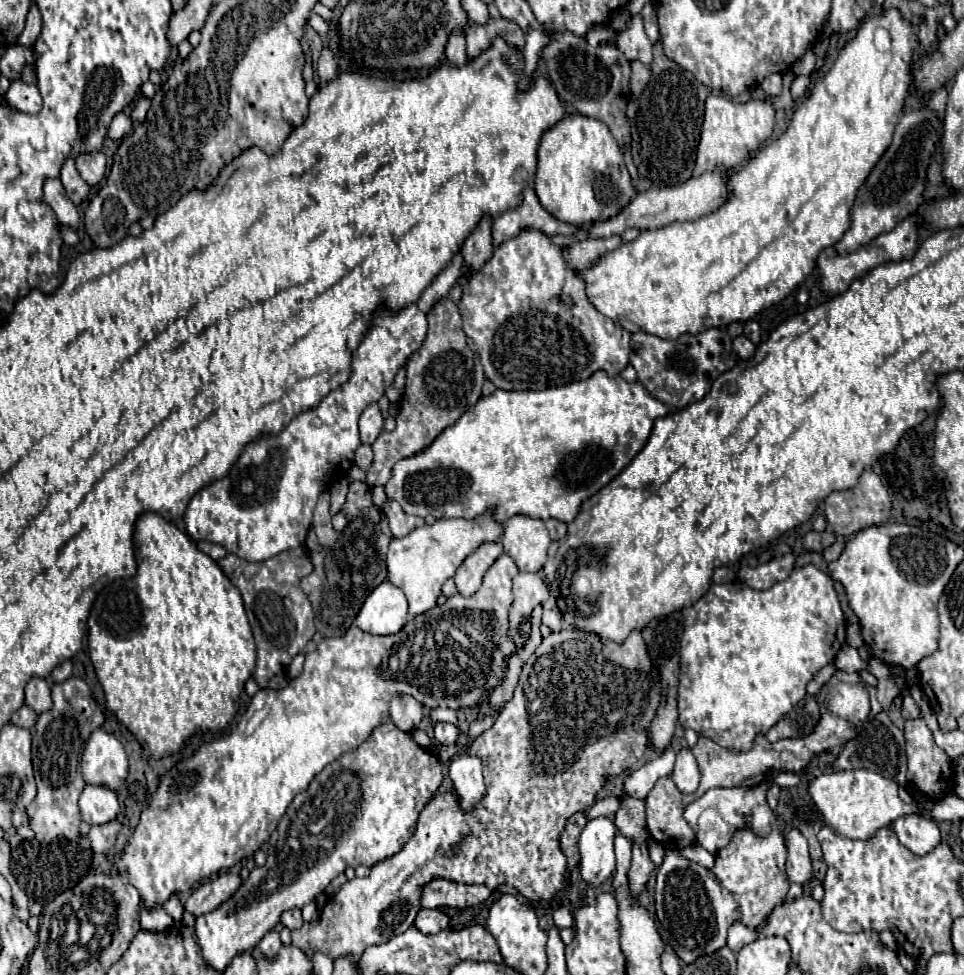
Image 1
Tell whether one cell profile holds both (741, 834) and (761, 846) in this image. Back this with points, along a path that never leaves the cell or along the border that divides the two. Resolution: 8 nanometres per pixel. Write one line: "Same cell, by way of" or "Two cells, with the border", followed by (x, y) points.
Same cell, by way of (738, 841), (760, 853)

